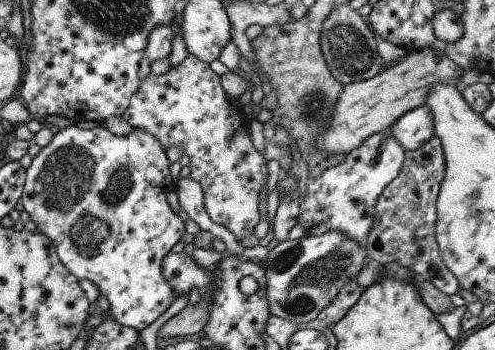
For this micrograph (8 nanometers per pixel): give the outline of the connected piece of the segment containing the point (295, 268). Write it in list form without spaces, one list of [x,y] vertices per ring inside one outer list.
[[[330,231],[320,236],[306,234],[298,240],[285,239],[270,249],[262,262],[269,315],[295,325],[314,320],[347,280],[358,276],[366,262],[362,247],[339,232]]]

